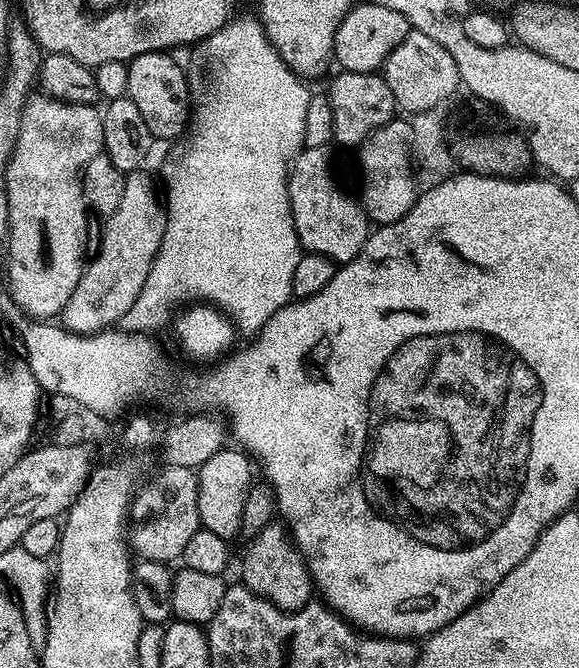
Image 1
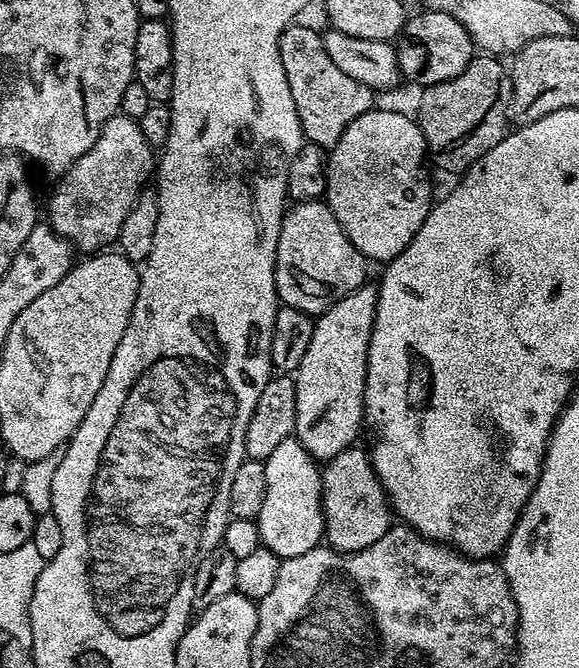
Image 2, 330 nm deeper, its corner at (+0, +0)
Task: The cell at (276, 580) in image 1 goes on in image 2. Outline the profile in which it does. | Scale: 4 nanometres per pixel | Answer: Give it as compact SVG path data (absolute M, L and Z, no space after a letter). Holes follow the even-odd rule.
M351 446L323 465L320 474L320 499L324 506L324 535L327 547L343 554L366 550L366 546L374 546L393 527L394 513L388 503L388 497L376 472L372 469L372 461L369 453L364 452L359 446Z

